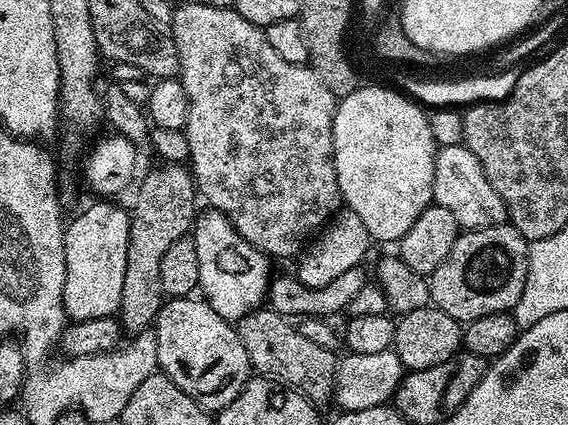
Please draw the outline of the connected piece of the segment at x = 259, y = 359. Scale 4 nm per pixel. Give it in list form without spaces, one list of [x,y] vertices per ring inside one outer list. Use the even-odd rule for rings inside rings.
[[[268,309],[250,311],[235,323],[239,341],[247,351],[249,366],[258,376],[268,377],[283,387],[291,387],[310,403],[322,405],[333,398],[333,378],[337,376],[338,356],[313,344],[288,318]]]

